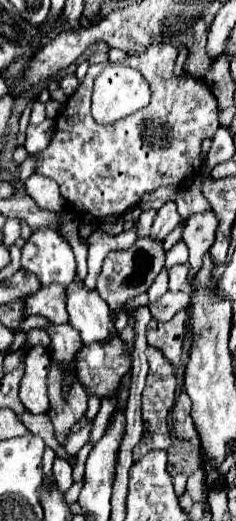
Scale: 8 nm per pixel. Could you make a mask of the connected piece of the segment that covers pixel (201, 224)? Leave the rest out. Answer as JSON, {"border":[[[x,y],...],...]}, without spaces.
{"border":[[[204,212],[204,214],[194,214],[188,220],[184,220],[182,226],[182,240],[186,242],[188,250],[190,250],[190,272],[188,272],[188,282],[192,280],[192,276],[198,272],[198,268],[202,266],[202,256],[204,252],[210,250],[212,242],[214,242],[214,234],[216,234],[216,226],[218,226],[218,218],[214,216],[214,212]]]}

